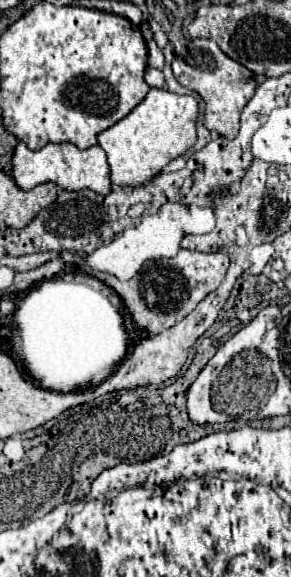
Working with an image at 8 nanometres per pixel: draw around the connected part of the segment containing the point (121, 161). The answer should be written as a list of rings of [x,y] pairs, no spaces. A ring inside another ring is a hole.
[[[150,89],[146,99],[138,103],[124,119],[98,135],[98,145],[106,151],[108,157],[112,185],[142,185],[156,177],[168,161],[184,155],[196,143],[196,117],[198,101],[192,95]]]

